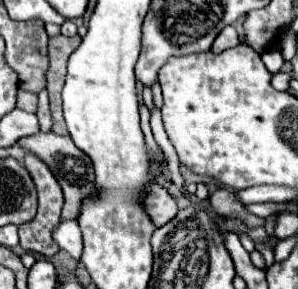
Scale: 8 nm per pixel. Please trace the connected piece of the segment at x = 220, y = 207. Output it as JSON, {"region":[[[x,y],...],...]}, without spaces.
{"region":[[[217,189],[211,197],[211,211],[215,215],[223,215],[223,217],[237,217],[241,221],[245,221],[249,227],[259,227],[259,225],[265,225],[265,219],[259,219],[255,217],[253,213],[249,213],[245,209],[243,203],[239,203],[239,199],[235,199],[235,191],[231,189]]]}

